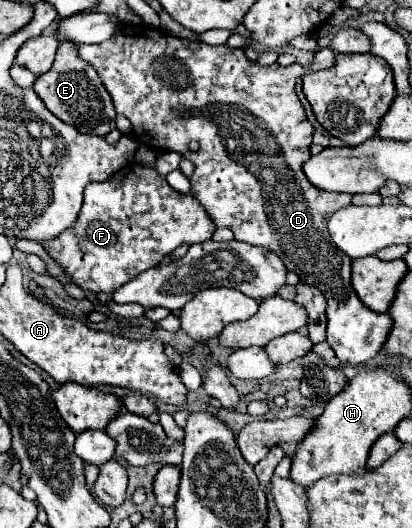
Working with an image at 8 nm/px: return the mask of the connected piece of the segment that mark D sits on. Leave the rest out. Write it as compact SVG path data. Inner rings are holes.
M122 29L118 31L110 41L104 41L100 45L80 45L80 57L84 61L88 61L100 75L104 87L108 89L108 93L112 95L112 101L114 101L114 107L116 107L116 113L118 115L124 115L130 119L130 123L134 125L134 135L136 137L142 137L140 143L142 145L148 145L152 149L164 149L164 151L178 151L182 153L186 159L190 159L194 165L196 165L196 179L192 179L192 189L194 189L194 197L204 205L204 209L208 211L208 215L212 217L214 225L216 227L228 227L232 233L234 233L234 239L236 241L242 241L242 243L250 243L250 245L260 245L264 249L270 249L272 253L276 253L288 271L294 271L300 281L306 281L308 285L314 285L322 291L322 295L326 297L328 301L328 333L326 333L326 341L330 343L330 347L334 349L336 357L344 363L366 363L368 359L372 359L378 351L382 351L384 343L388 341L390 337L390 329L394 325L392 317L390 315L382 315L382 313L376 313L372 309L368 309L360 299L358 295L354 293L354 287L352 287L352 259L338 253L336 245L330 241L330 235L326 231L326 221L328 217L338 211L340 207L346 207L350 205L350 195L346 197L344 193L328 193L328 191L320 191L316 189L304 175L302 171L302 165L304 161L310 159L310 145L312 145L312 133L314 133L314 127L310 125L308 117L306 117L306 111L296 95L296 79L304 75L304 67L300 63L292 63L288 67L282 67L278 63L274 65L268 65L268 67L262 67L258 65L256 61L248 61L246 55L244 55L244 49L230 49L226 45L206 45L206 43L200 43L200 41L186 41L186 39L178 39L178 37L172 37L170 35L170 43L168 43L168 33L166 31L150 31L150 29ZM190 143L198 143L198 151L190 151L188 145Z

